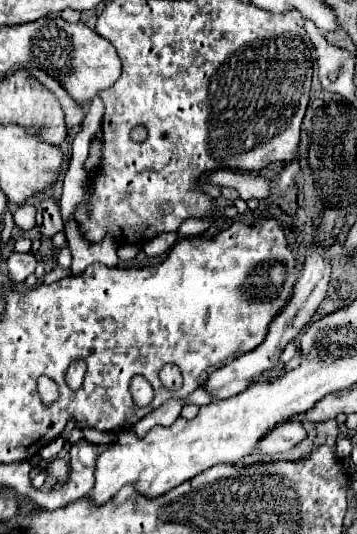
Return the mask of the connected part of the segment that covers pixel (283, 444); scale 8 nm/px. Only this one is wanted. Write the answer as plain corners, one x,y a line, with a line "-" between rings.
294,420
282,422
260,438
260,442
256,444
256,452
258,454
286,452
292,446
296,446
298,442
302,442
304,438
306,438
306,430
302,428
300,422
294,422

